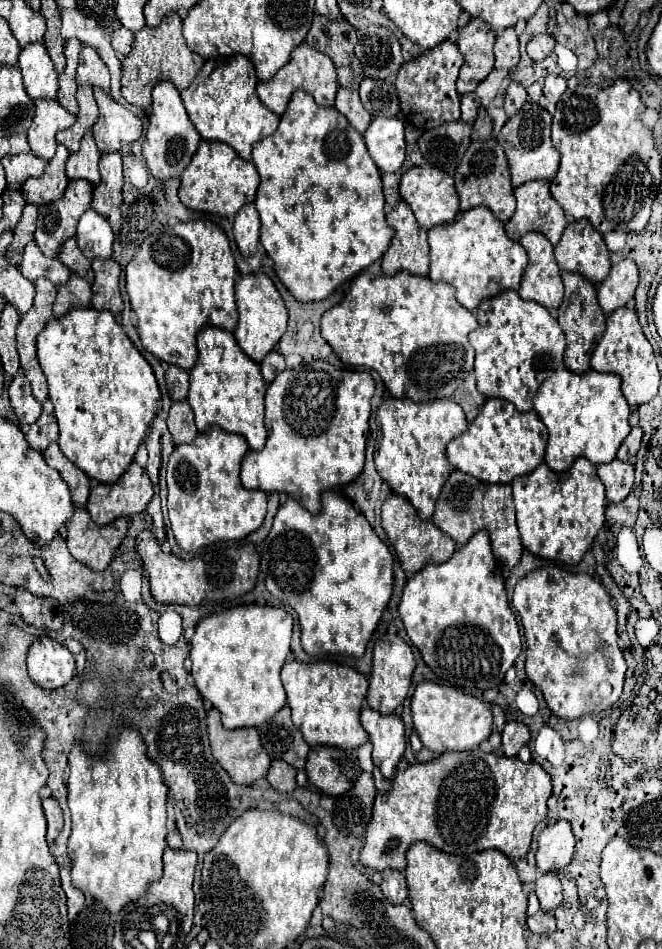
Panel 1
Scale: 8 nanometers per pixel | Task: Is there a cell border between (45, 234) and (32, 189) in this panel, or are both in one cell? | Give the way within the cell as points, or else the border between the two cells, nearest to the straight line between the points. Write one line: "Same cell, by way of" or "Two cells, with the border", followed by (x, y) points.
Two cells, with the border (38, 205), (51, 203), (53, 202), (53, 200), (58, 200), (59, 198), (62, 198), (70, 179)

